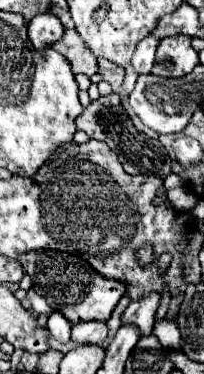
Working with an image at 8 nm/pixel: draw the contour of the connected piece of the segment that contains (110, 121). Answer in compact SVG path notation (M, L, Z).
M111 93L107 97L99 97L97 101L93 101L83 111L83 115L77 119L77 129L85 131L91 139L105 141L119 155L121 165L131 175L143 173L143 175L157 175L157 177L165 179L171 173L171 157L165 151L165 147L159 141L153 141L153 139L149 141L141 131L135 129L127 111L121 105L121 97L117 93Z

